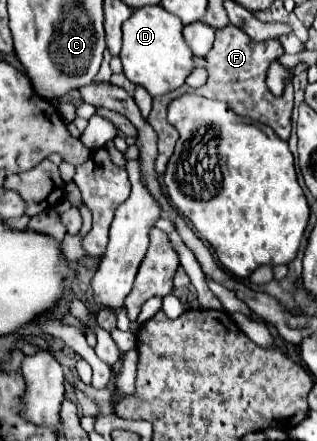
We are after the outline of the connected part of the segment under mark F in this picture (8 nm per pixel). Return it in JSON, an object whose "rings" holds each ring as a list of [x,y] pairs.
{"rings":[[[229,24],[217,30],[215,44],[211,52],[205,56],[209,80],[203,88],[193,90],[199,96],[211,100],[223,100],[241,116],[249,116],[261,124],[271,126],[279,138],[289,140],[291,136],[291,110],[293,110],[293,90],[287,90],[283,96],[273,96],[265,86],[265,74],[273,60],[283,54],[283,46],[277,38],[255,42],[241,28]]]}

